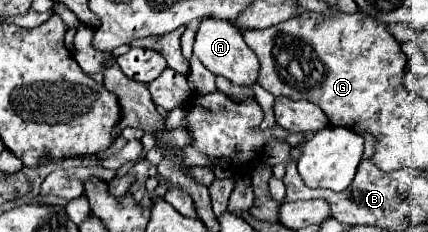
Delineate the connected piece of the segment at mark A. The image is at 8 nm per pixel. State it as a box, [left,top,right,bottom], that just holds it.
[194,16,258,86]

